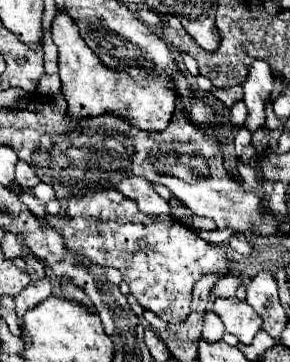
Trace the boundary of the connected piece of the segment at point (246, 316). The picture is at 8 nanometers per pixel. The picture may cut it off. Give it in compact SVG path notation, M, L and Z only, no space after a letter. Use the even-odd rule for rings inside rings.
M235 297L215 299L213 313L219 315L225 331L233 333L243 345L249 345L255 333L261 329L261 317L257 317L245 301L237 301Z

